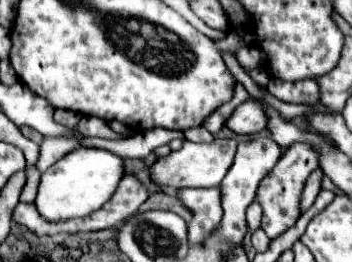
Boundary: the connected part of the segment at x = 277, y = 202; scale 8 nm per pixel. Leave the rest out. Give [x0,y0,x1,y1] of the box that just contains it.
[256,143,320,239]

